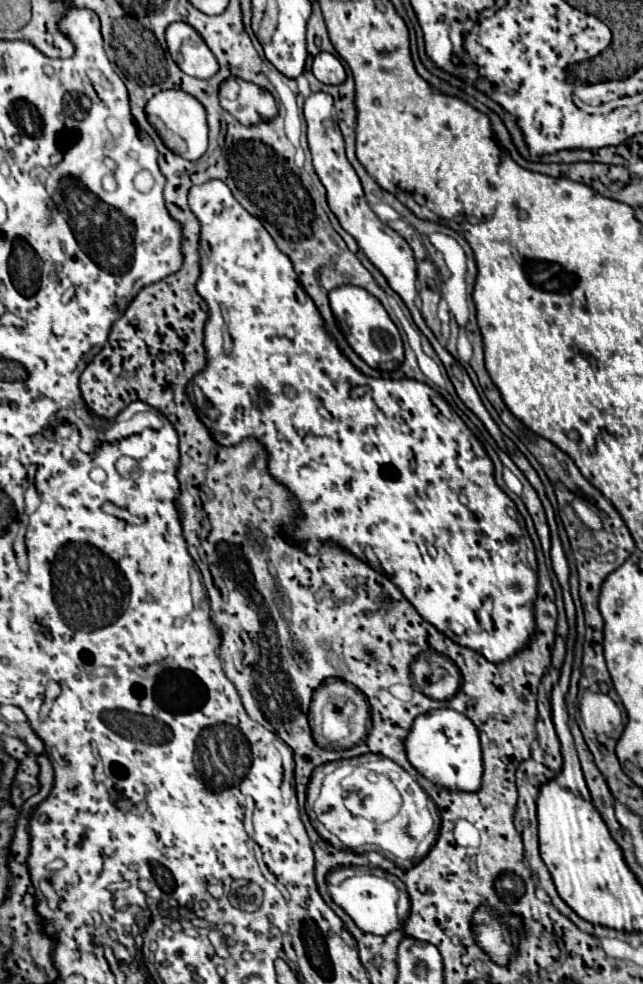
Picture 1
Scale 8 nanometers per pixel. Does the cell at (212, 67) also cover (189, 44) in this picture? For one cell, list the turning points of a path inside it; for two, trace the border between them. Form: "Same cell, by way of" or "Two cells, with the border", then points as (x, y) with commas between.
Same cell, by way of (198, 58)

